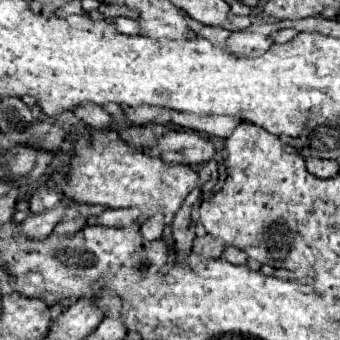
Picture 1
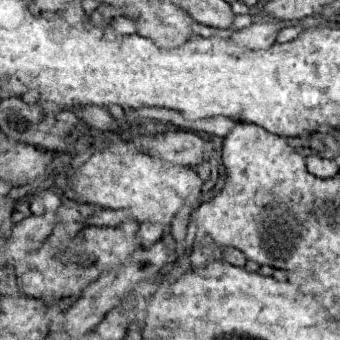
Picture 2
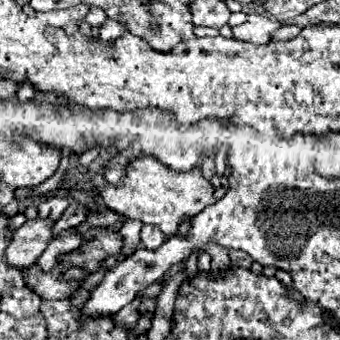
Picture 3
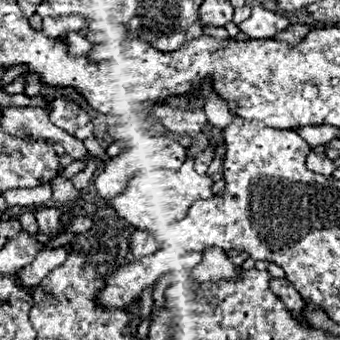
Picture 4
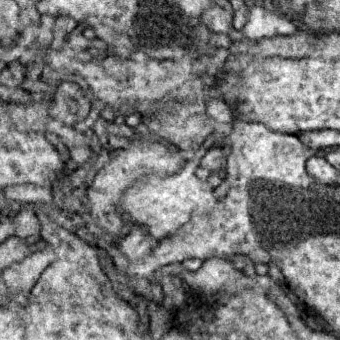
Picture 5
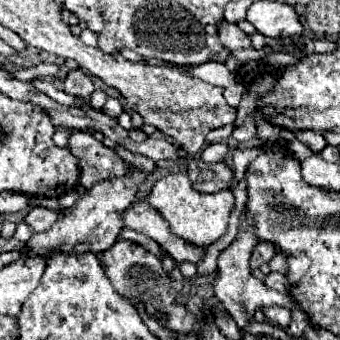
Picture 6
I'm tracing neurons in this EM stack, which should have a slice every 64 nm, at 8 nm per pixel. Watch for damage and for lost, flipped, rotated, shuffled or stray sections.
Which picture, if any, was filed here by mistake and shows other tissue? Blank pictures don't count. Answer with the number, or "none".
none

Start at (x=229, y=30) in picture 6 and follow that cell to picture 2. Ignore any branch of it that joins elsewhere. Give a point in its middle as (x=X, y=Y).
(x=206, y=8)

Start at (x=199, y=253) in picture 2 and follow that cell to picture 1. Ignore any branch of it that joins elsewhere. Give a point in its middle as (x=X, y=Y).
(x=205, y=248)

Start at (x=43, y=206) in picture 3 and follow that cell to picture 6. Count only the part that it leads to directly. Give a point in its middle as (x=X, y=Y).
(x=74, y=327)

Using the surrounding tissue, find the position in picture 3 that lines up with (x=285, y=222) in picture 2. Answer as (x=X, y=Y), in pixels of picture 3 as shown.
(x=291, y=223)

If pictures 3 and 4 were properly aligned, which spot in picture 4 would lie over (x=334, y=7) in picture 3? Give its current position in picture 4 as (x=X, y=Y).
(x=339, y=3)

